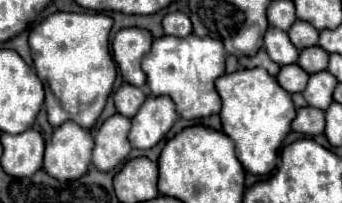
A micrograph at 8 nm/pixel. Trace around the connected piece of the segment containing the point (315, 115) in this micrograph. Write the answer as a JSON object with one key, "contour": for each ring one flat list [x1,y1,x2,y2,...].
{"contour":[[316,107,298,109,298,115,292,121,292,131,304,135,320,135,324,131,324,111]]}

